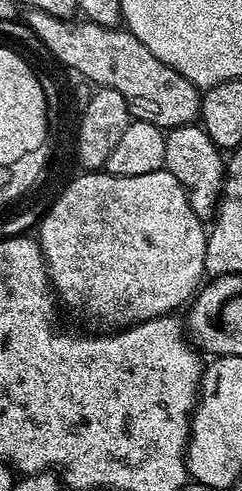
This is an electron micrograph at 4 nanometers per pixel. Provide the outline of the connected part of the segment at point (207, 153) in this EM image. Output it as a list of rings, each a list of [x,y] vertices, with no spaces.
[[[193,123],[166,132],[164,158],[164,168],[176,176],[187,194],[192,210],[203,222],[209,221],[217,213],[218,199],[222,197],[222,183],[226,177],[223,149],[216,147],[206,131],[197,123]]]

